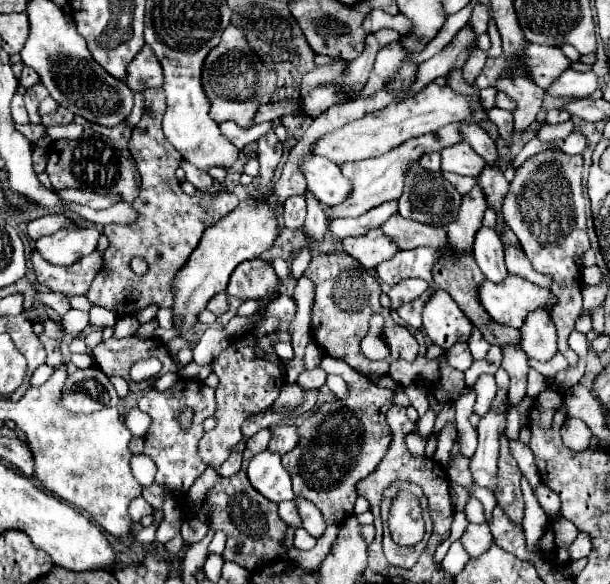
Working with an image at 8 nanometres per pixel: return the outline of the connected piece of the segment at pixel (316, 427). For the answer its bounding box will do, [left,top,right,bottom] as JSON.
[283,356,393,524]

